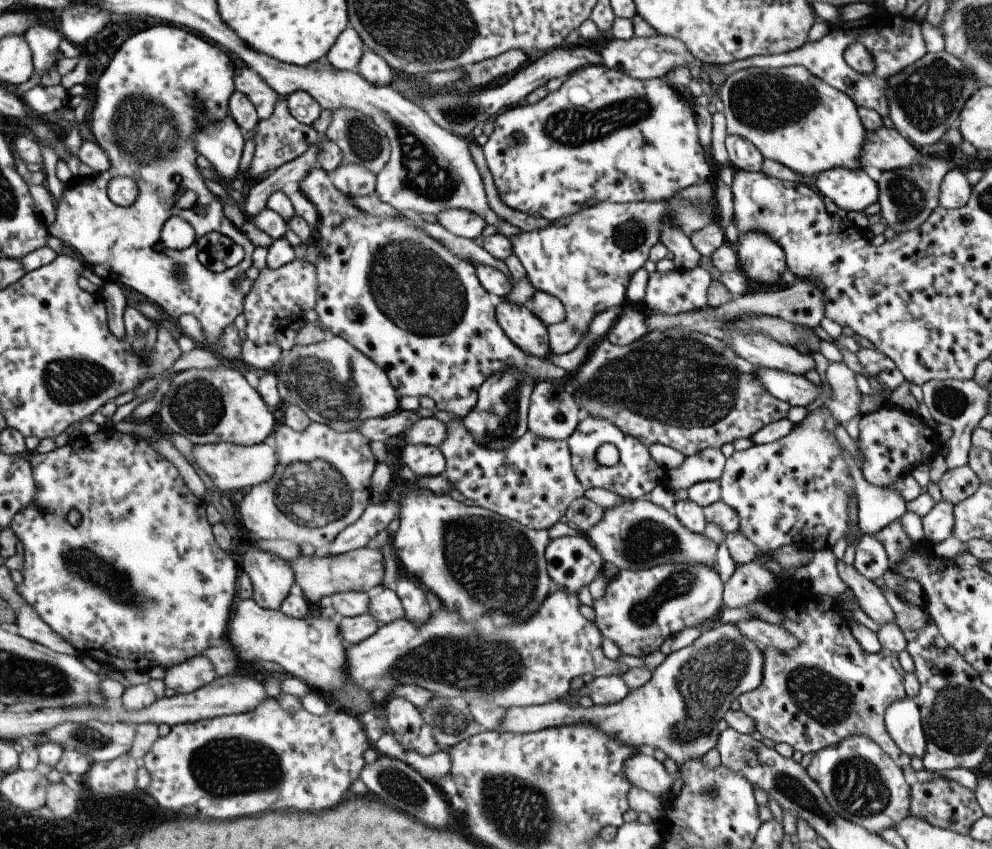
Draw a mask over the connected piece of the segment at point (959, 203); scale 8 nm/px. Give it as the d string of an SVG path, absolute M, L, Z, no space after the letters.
M952 169L946 173L939 188L938 204L942 208L962 208L972 194L973 185L968 182L966 173Z

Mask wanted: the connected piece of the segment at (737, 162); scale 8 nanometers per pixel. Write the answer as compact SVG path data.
M728 134L725 138L725 145L730 164L735 170L762 171L764 156L751 142L741 136Z

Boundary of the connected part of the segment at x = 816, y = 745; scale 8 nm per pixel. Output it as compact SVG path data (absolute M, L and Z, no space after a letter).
M814 593L806 596L809 599L803 603L797 604L798 612L784 612L784 629L792 636L795 637L800 644L795 648L780 651L775 647L768 646L762 649L763 655L763 678L760 685L754 691L747 691L738 698L740 703L740 711L744 712L746 717L749 717L754 724L755 730L768 740L772 740L775 743L785 743L792 746L794 751L800 751L803 754L816 753L821 749L827 748L829 745L836 745L841 739L848 737L849 735L865 735L884 750L885 754L888 754L892 760L897 760L900 754L900 748L891 740L888 732L885 730L884 714L890 704L895 701L905 698L905 689L903 688L903 679L905 678L905 672L898 661L898 655L890 650L882 648L878 653L866 653L855 640L850 630L850 620L844 617L840 610L841 604L838 599L829 595L816 595Z

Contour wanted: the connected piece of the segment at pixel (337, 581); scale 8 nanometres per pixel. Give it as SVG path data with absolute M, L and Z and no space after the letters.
M369 547L351 550L334 556L324 555L320 558L306 559L304 556L294 556L286 560L294 572L295 580L302 589L304 597L309 602L323 604L325 598L342 592L368 592L374 586L382 585L386 572L384 556L378 550Z

